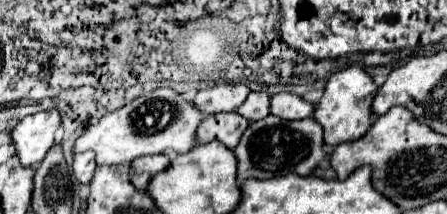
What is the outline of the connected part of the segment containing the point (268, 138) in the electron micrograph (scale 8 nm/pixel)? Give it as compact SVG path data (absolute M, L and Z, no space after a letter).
M272 114L252 122L240 144L234 148L238 158L238 180L246 178L276 178L288 172L308 176L328 156L324 152L324 128L314 118L282 120Z

